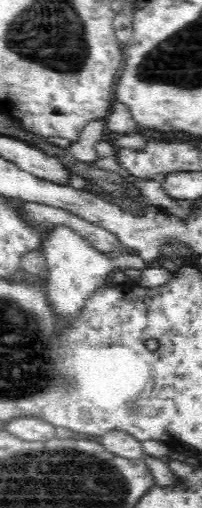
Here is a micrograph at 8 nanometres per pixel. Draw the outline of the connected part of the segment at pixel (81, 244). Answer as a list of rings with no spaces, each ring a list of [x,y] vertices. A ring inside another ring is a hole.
[[[54,224],[50,228],[48,240],[44,244],[43,254],[46,254],[46,275],[47,299],[54,305],[56,317],[64,320],[64,324],[70,324],[76,320],[76,312],[81,312],[81,306],[88,300],[88,296],[100,288],[102,284],[108,282],[108,274],[114,270],[125,270],[127,268],[142,270],[146,267],[163,267],[169,271],[176,272],[179,267],[165,256],[159,256],[153,262],[145,262],[140,256],[130,256],[129,254],[114,255],[113,258],[106,258],[106,254],[100,253],[92,247],[88,241],[84,240],[77,232],[68,228],[66,224]]]

